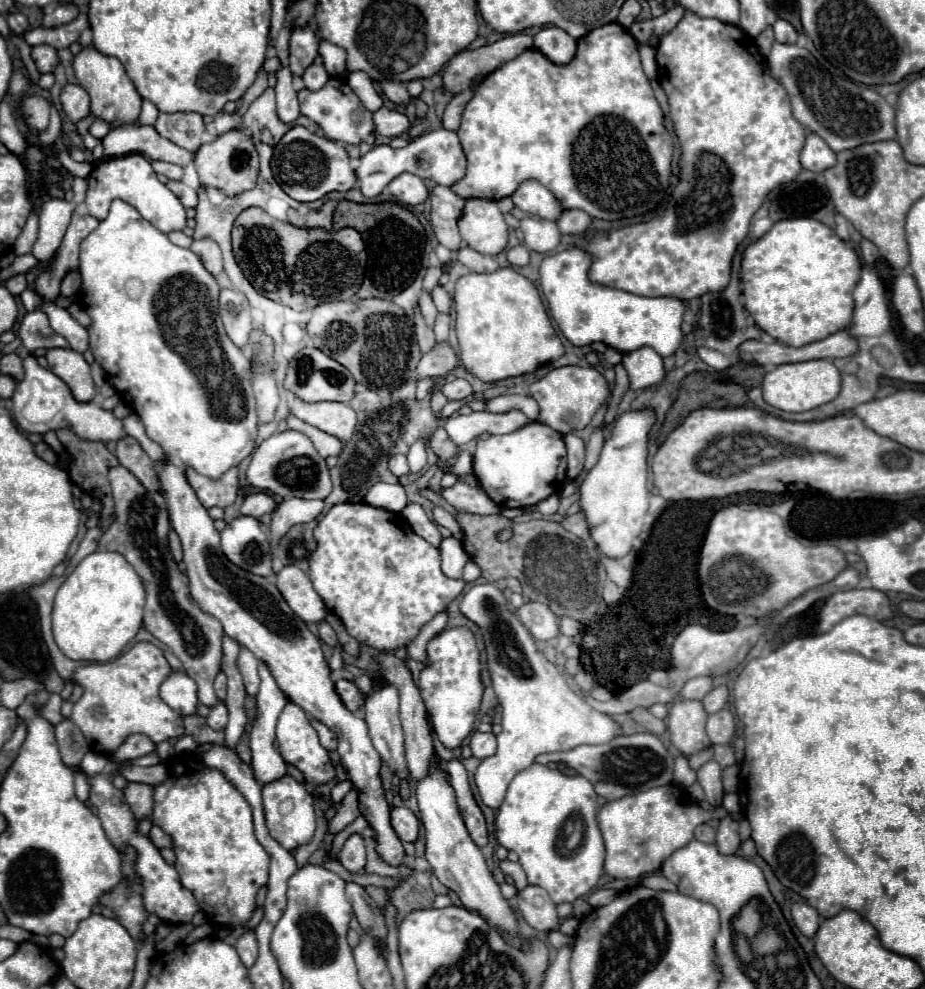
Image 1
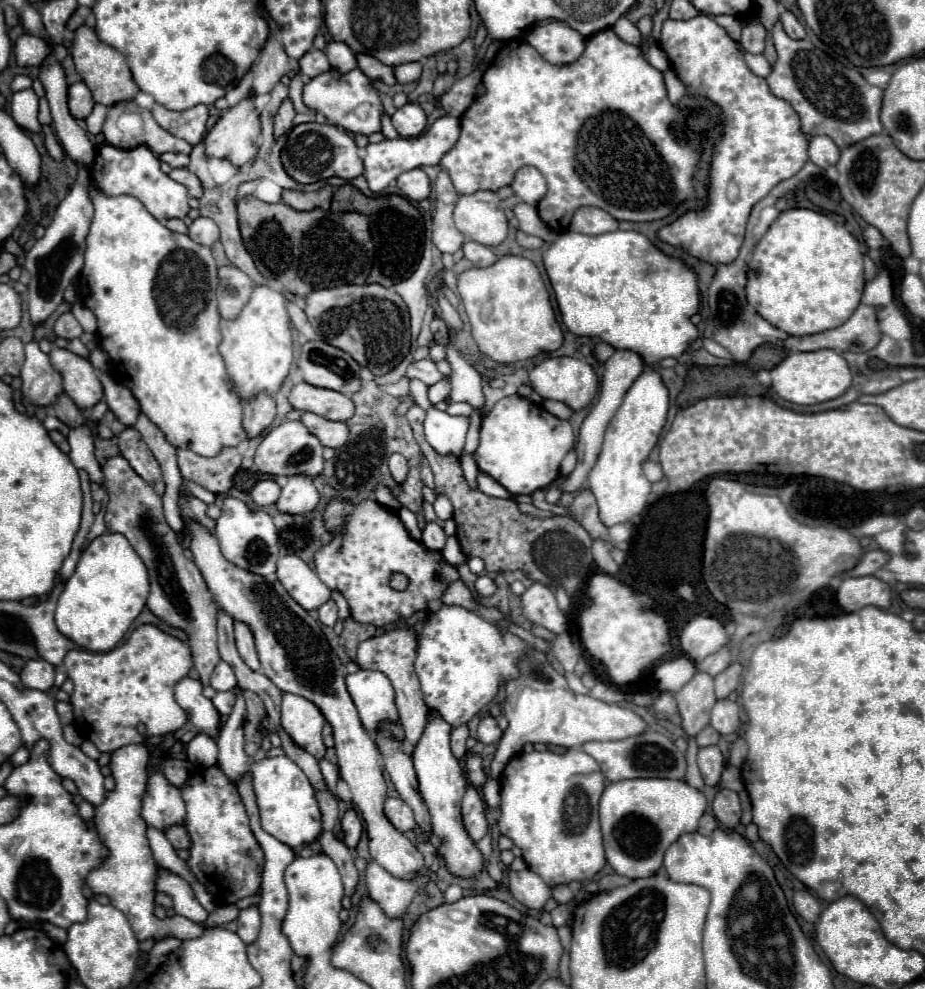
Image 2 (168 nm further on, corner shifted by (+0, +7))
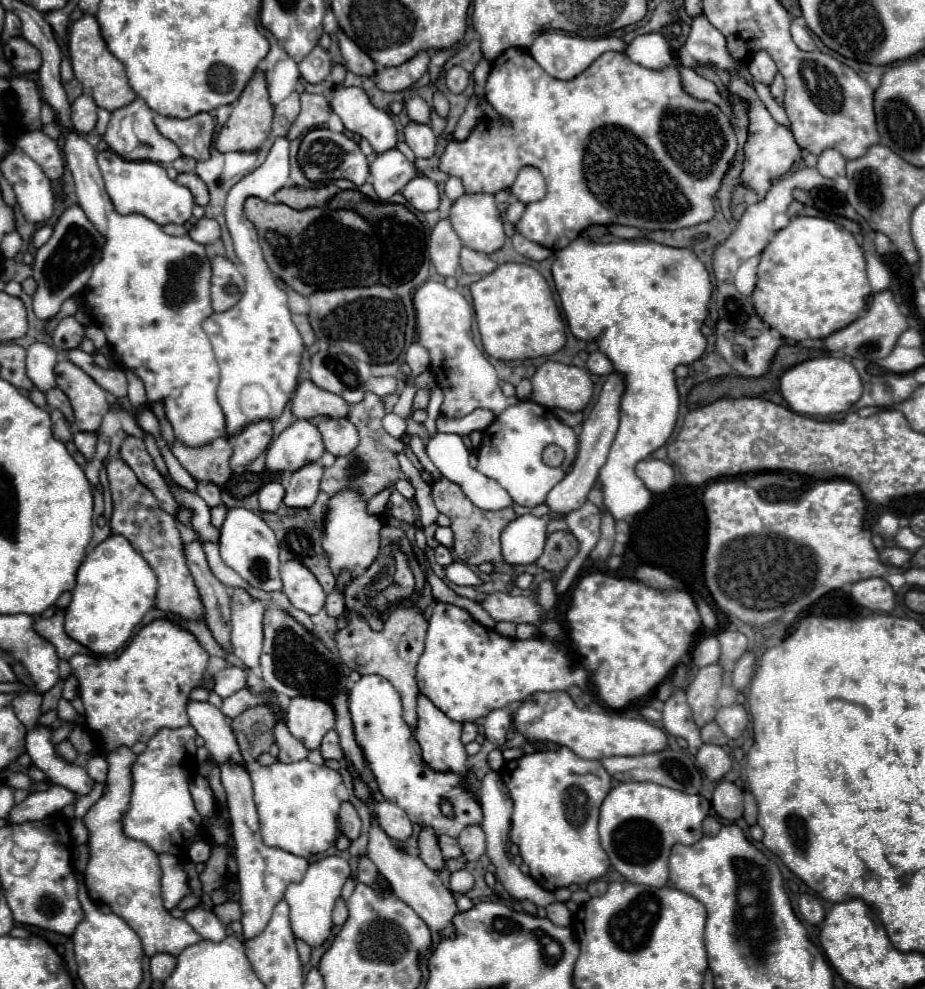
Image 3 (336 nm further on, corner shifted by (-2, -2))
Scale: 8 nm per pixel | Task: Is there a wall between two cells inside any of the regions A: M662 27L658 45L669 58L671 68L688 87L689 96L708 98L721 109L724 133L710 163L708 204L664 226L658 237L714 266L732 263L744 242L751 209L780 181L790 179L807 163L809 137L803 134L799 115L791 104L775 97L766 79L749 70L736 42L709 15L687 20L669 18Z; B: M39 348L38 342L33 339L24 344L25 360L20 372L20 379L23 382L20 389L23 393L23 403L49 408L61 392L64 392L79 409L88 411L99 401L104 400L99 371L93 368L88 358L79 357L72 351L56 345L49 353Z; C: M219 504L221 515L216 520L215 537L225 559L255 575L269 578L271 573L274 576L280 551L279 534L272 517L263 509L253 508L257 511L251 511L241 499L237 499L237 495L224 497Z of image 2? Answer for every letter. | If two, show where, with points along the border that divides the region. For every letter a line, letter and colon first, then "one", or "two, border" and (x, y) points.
A: one
B: two, border (48, 353), (50, 364), (60, 375), (64, 391)
C: one

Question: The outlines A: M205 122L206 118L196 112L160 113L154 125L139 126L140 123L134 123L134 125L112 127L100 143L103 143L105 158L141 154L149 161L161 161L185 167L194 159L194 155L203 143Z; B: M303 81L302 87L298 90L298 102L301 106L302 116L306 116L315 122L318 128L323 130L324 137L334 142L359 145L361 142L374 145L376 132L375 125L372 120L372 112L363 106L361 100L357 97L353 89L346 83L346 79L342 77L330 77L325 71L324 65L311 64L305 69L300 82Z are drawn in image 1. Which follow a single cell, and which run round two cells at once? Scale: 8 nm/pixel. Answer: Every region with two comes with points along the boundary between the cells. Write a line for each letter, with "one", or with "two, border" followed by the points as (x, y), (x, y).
A: two, border (154, 125), (153, 127), (161, 135), (194, 154)
B: two, border (330, 77), (319, 89), (312, 90), (301, 87)

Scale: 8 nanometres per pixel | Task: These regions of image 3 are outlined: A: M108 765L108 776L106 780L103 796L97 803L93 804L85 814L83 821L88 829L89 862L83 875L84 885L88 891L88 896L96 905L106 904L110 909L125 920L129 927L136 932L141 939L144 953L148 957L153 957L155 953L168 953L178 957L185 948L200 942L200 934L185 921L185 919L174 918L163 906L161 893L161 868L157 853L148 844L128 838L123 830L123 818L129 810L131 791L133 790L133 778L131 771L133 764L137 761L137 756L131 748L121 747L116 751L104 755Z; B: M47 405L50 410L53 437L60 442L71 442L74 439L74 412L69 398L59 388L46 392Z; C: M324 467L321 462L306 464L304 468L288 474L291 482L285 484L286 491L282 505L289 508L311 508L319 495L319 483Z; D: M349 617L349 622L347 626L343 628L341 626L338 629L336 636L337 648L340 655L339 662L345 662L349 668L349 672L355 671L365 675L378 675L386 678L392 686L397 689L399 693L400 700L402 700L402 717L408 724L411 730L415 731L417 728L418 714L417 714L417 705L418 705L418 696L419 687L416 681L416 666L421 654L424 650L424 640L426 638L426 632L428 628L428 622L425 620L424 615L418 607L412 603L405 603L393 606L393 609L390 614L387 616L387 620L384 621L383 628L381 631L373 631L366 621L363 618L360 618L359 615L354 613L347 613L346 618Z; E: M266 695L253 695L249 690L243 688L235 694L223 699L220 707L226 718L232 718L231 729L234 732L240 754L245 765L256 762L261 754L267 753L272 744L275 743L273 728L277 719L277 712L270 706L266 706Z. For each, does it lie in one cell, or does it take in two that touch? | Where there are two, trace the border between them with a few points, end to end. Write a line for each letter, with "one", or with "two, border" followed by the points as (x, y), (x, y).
A: one
B: two, border (50, 410), (52, 408), (57, 409), (72, 426)
C: one
D: one
E: two, border (265, 704), (258, 703), (247, 707), (232, 718)

